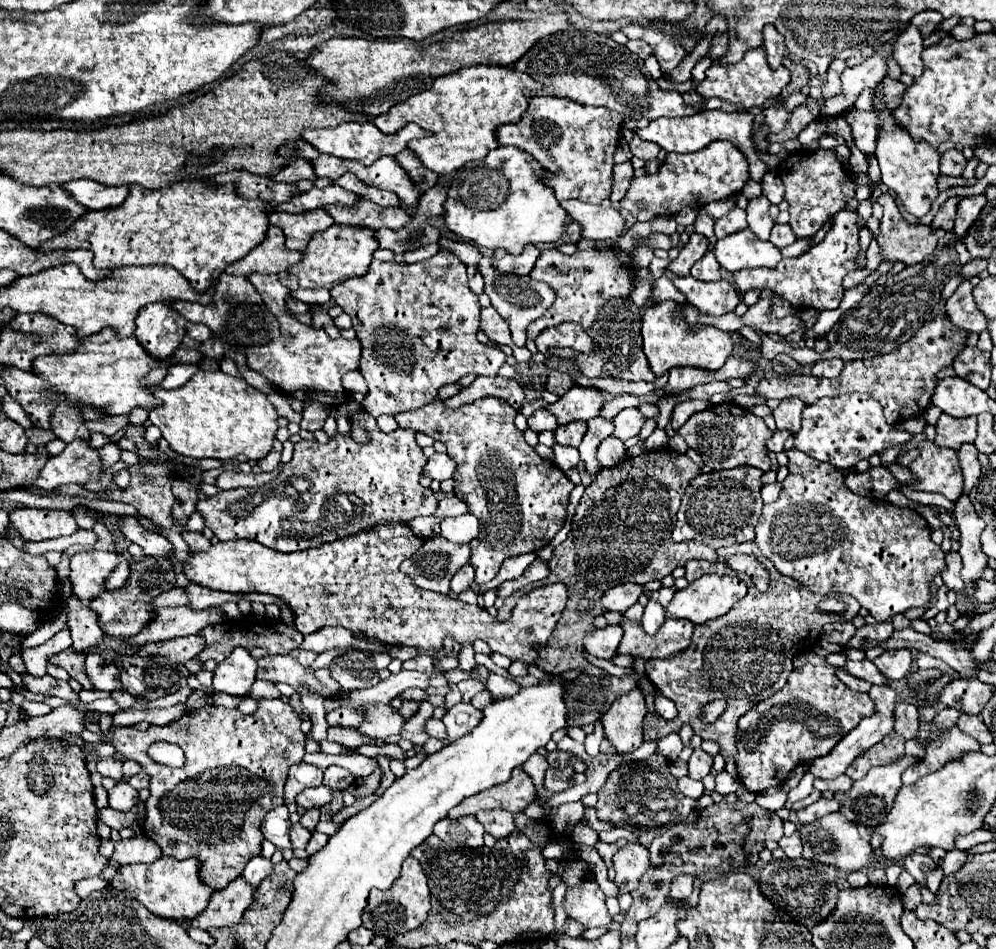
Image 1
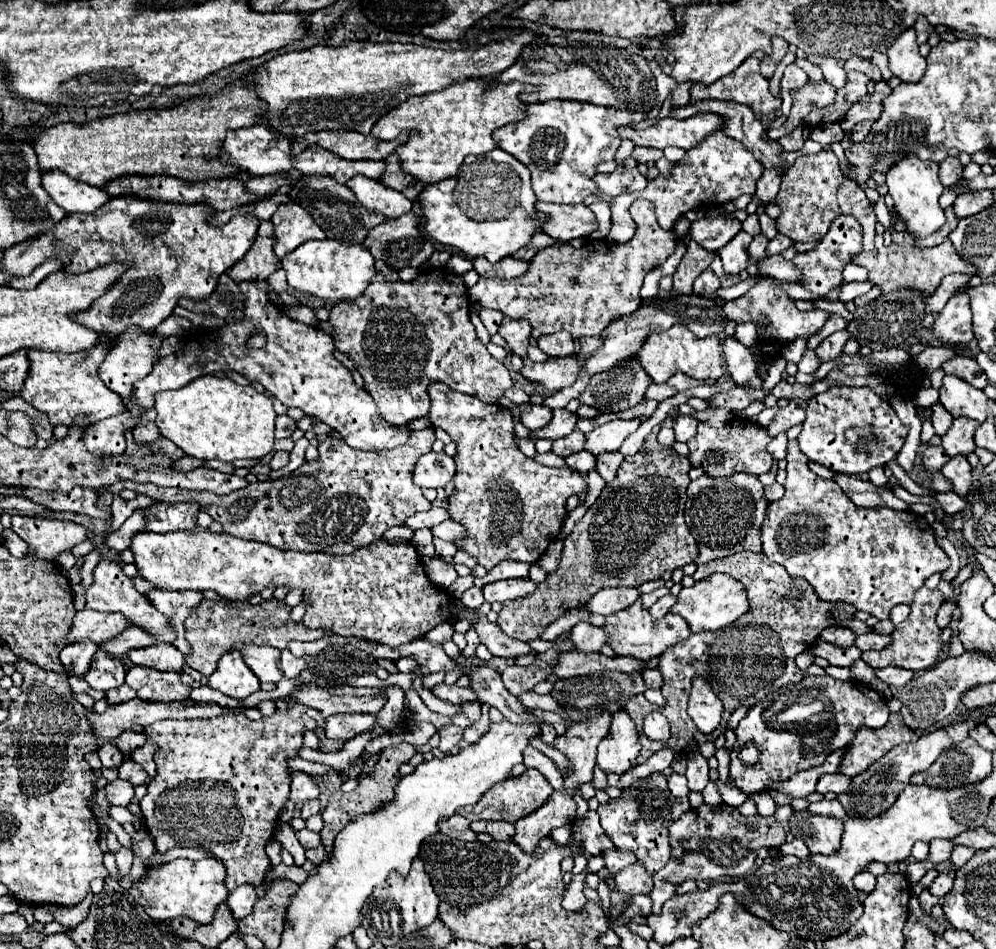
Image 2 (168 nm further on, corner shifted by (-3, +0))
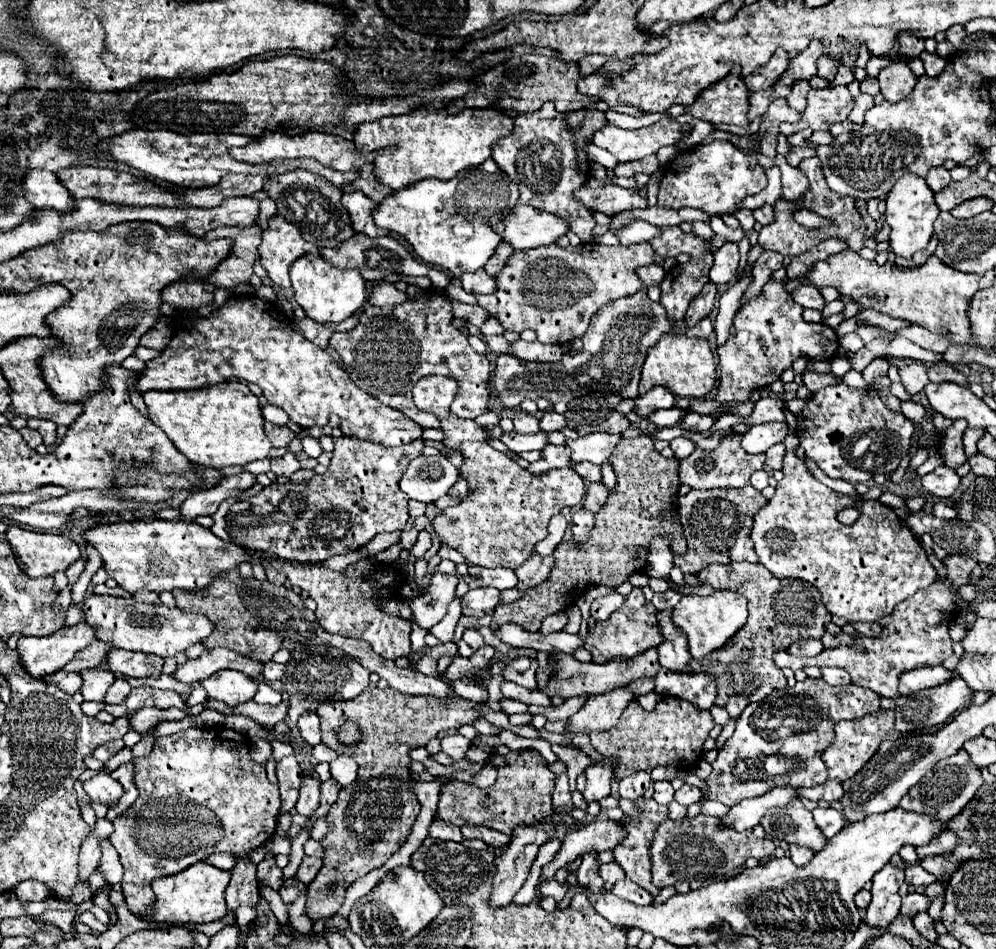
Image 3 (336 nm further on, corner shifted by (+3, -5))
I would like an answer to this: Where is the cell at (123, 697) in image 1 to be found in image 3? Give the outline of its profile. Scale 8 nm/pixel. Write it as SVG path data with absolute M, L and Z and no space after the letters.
M117 678L115 684L109 688L105 702L107 704L123 704L125 698L129 696L129 692L131 692L131 684L125 678Z

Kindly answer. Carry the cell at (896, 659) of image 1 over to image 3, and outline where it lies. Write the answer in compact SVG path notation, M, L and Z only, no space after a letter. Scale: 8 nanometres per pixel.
M947 556L943 560L943 564L947 566L947 580L945 582L937 580L929 588L919 590L913 596L909 596L907 600L899 602L893 612L893 616L895 616L893 622L883 628L879 638L863 638L863 636L855 634L857 636L855 646L839 646L833 650L823 650L815 658L791 656L789 666L793 670L803 668L803 666L843 668L849 672L853 684L863 686L863 688L871 688L879 696L885 696L885 698L897 696L899 672L915 670L921 666L937 666L953 654L953 650L951 650L953 640L949 638L949 632L947 632L947 626L953 620L953 616L947 612L955 612L955 604L953 604L953 596L951 596L949 588L951 586L959 588L961 584L967 584L971 570L977 566L977 562L967 556Z

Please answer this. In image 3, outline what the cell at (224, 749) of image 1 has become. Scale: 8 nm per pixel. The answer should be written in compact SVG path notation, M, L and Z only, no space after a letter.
M189 728L179 734L157 738L151 754L145 758L135 758L133 764L139 798L123 812L123 816L113 822L115 832L109 836L125 868L121 892L125 896L127 908L135 916L149 910L155 902L151 892L153 878L175 874L185 866L191 866L193 862L205 860L213 852L237 854L237 864L231 870L231 882L225 888L227 908L237 910L243 904L255 906L259 900L255 878L257 866L249 860L249 852L265 844L275 834L275 818L281 808L281 798L277 784L271 784L267 780L265 764L257 764L251 758L251 746L227 738L227 730L223 730L223 738L213 738L213 734L209 734L207 730Z

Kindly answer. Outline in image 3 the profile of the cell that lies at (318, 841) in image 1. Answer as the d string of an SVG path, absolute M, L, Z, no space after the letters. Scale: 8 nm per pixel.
M305 856L303 862L301 862L301 866L299 866L299 870L297 870L297 878L299 878L303 884L309 884L309 882L317 876L317 872L319 872L321 866L323 866L321 858Z

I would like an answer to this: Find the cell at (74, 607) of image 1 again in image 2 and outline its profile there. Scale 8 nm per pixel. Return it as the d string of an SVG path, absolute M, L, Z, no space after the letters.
M75 643L71 647L63 647L59 653L59 661L65 669L69 669L69 675L83 677L85 671L89 671L91 657L97 651L95 643Z

